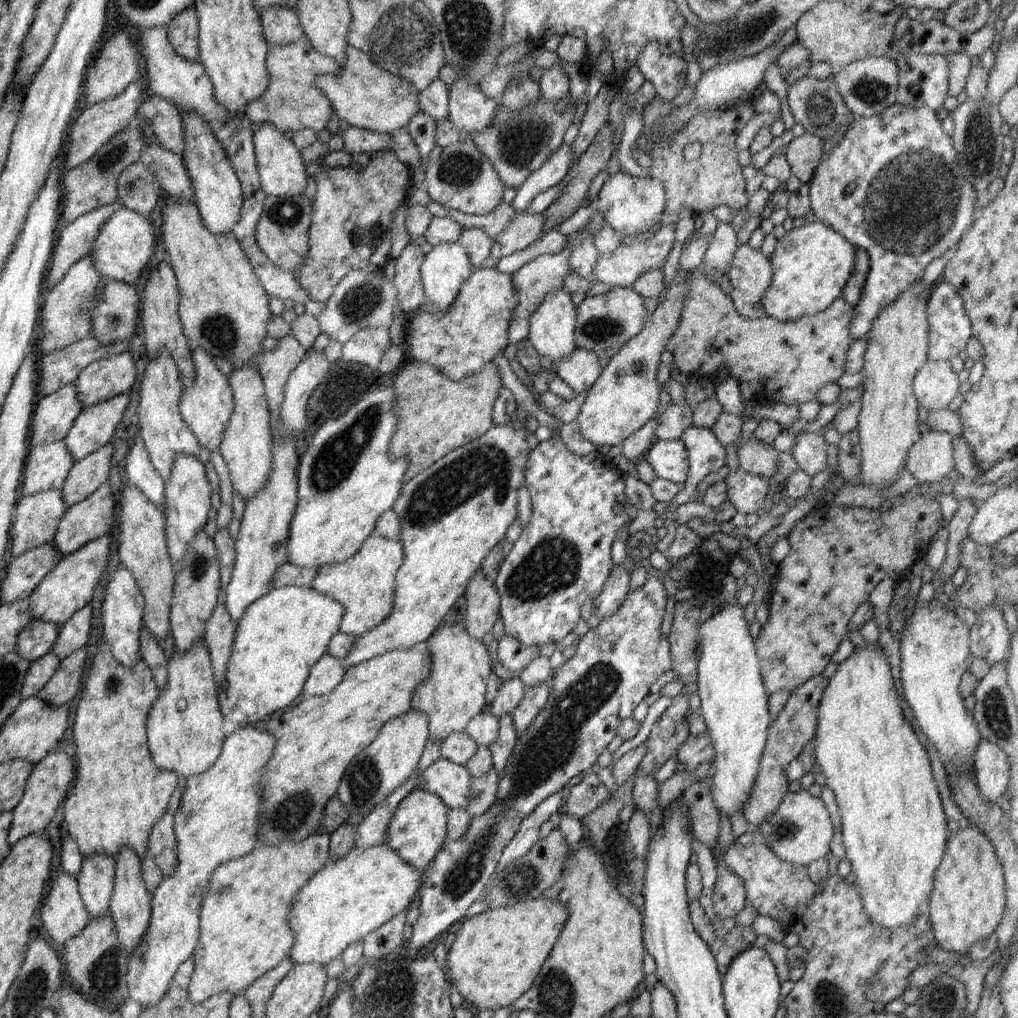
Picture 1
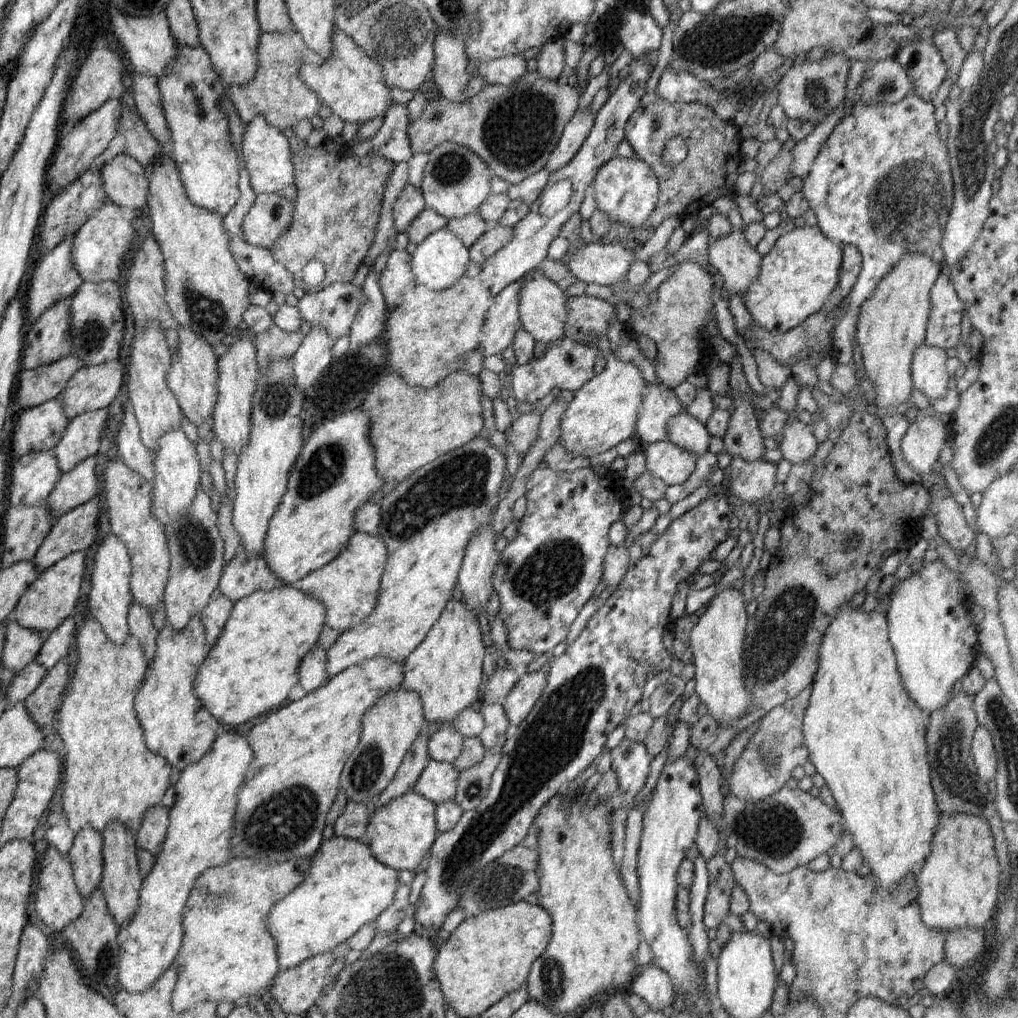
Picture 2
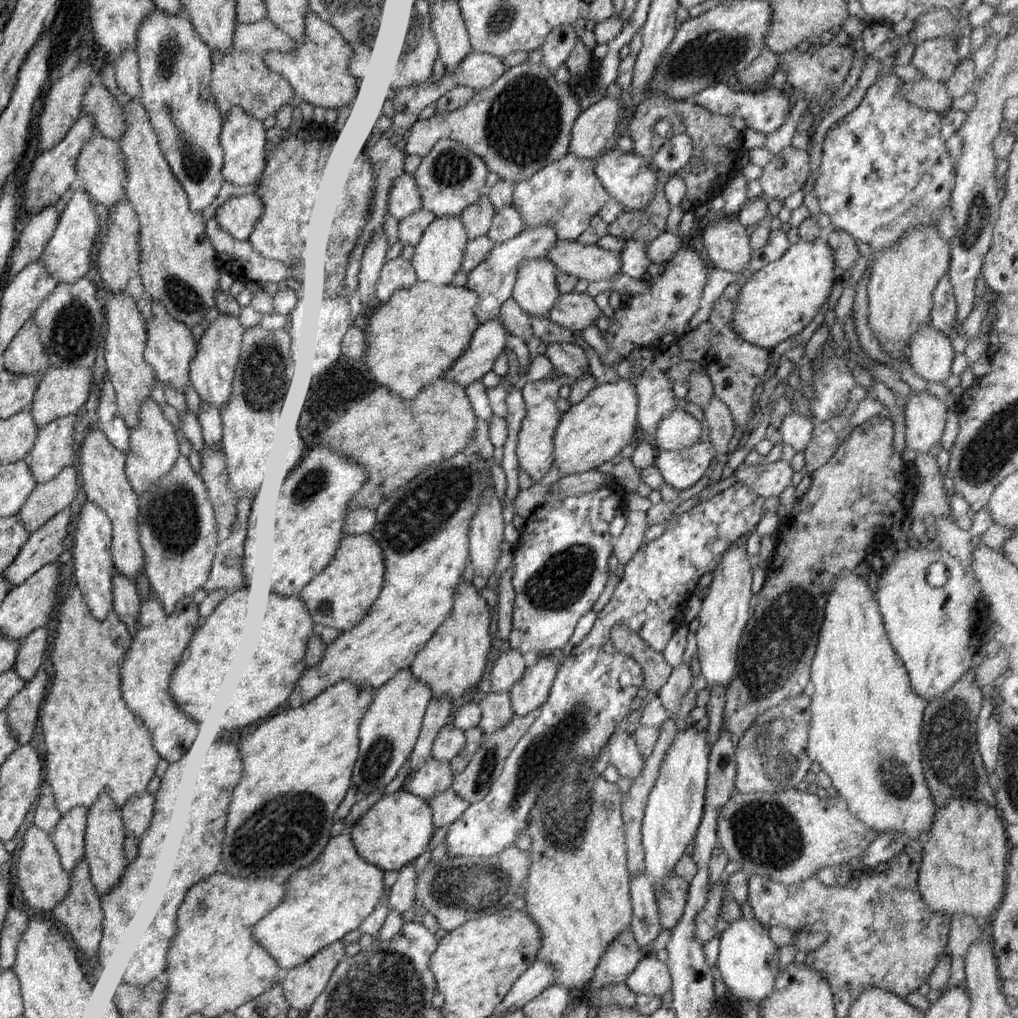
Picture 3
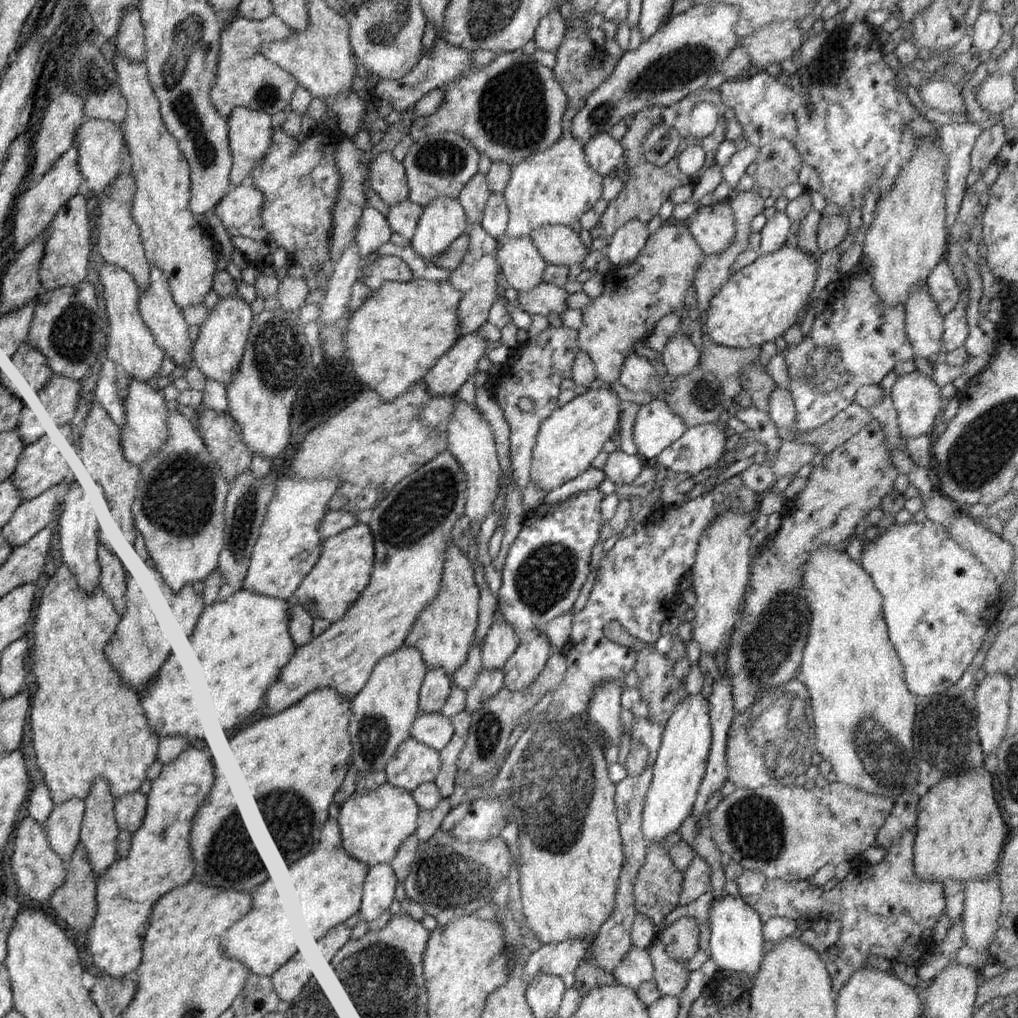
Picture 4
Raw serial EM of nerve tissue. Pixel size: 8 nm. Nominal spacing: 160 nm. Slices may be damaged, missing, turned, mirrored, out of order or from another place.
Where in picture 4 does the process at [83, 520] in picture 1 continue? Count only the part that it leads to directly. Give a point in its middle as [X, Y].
[25, 565]

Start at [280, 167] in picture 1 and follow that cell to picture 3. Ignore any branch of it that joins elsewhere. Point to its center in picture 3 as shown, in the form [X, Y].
[243, 138]

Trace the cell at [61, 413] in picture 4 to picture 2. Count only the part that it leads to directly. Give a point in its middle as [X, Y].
[94, 388]

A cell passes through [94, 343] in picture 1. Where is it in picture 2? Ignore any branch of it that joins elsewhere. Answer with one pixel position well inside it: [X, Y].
[37, 386]

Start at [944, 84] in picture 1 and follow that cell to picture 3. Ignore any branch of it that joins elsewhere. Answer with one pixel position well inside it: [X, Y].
[937, 59]

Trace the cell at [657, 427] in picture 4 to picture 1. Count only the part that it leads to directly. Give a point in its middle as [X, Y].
[706, 454]

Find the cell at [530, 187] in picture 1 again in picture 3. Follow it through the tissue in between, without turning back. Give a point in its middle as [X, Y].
[597, 124]

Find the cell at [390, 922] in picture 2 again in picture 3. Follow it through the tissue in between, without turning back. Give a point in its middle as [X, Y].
[402, 895]

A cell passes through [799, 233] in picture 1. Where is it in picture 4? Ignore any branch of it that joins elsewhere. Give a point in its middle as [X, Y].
[761, 301]

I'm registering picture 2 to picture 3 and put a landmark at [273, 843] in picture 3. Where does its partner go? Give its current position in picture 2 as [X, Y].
[267, 841]

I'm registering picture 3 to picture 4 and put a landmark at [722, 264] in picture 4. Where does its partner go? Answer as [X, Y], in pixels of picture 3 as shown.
[725, 270]

